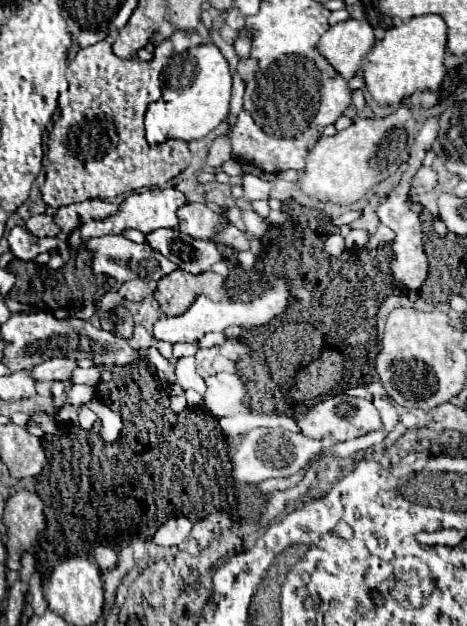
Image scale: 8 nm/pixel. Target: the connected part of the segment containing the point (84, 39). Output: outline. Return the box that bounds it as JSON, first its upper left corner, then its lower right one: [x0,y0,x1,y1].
[77,30,108,48]

